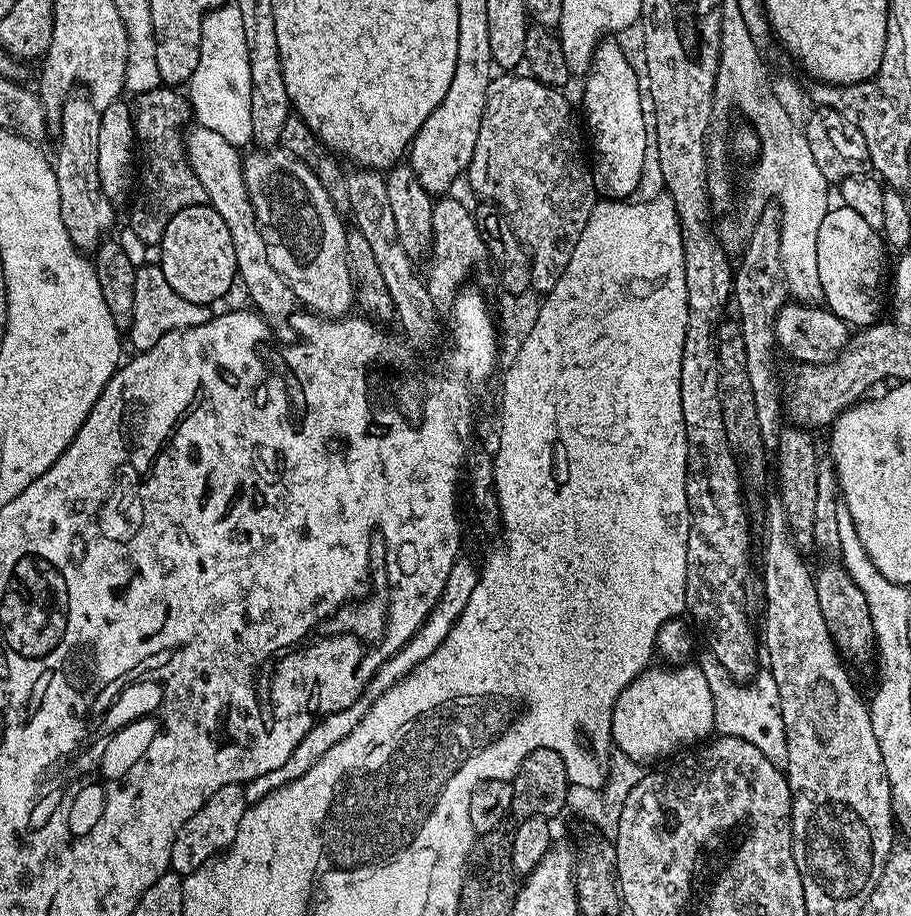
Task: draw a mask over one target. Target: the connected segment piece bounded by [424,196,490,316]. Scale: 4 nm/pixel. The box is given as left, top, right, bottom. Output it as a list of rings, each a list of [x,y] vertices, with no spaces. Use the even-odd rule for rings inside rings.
[[[451,196],[439,197],[432,206],[431,212],[431,228],[432,228],[432,251],[430,253],[430,266],[424,278],[428,293],[434,308],[439,315],[447,315],[451,309],[452,304],[456,300],[456,296],[465,280],[474,267],[484,263],[487,258],[489,261],[490,252],[488,256],[488,248],[484,242],[484,238],[476,224],[475,218],[471,212],[458,200],[450,198]]]

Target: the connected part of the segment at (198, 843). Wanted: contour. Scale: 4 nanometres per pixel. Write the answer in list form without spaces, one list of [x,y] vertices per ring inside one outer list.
[[[231,784],[222,786],[222,790],[214,790],[208,801],[188,819],[186,826],[178,830],[172,843],[171,871],[177,872],[181,878],[186,877],[230,847],[238,834],[238,822],[242,822],[242,814],[248,809],[249,803],[241,785]]]

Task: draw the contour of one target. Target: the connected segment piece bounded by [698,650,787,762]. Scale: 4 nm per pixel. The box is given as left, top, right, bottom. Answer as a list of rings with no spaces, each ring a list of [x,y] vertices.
[[[707,650],[701,652],[701,656],[698,657],[698,663],[702,674],[706,674],[706,682],[710,682],[710,694],[714,696],[715,731],[720,736],[742,738],[746,742],[758,746],[758,750],[762,750],[762,754],[766,754],[766,758],[777,762],[784,762],[787,758],[786,730],[783,729],[782,707],[779,702],[778,685],[774,682],[774,678],[770,672],[768,670],[757,671],[751,680],[741,682],[730,678],[730,674],[726,671],[726,666],[722,666],[722,662],[718,662],[718,658],[714,658],[712,652]]]

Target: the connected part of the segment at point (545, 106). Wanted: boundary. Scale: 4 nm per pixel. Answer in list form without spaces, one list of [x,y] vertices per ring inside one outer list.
[[[496,74],[493,75],[490,86],[486,90],[486,102],[482,110],[482,126],[478,126],[478,142],[474,146],[474,158],[470,162],[466,173],[466,181],[484,200],[489,200],[492,204],[500,207],[500,212],[504,215],[504,220],[508,223],[508,228],[513,232],[515,243],[527,252],[532,265],[530,266],[530,278],[532,279],[531,291],[536,294],[547,294],[558,286],[558,278],[566,270],[570,262],[570,254],[574,254],[574,246],[578,246],[578,238],[582,238],[582,230],[586,230],[586,222],[590,218],[593,206],[598,202],[598,193],[592,187],[592,169],[586,159],[586,152],[580,149],[580,136],[576,133],[576,124],[572,121],[572,108],[568,105],[568,100],[564,97],[563,91],[547,88],[542,82],[532,79],[531,75],[516,76],[520,74]]]

